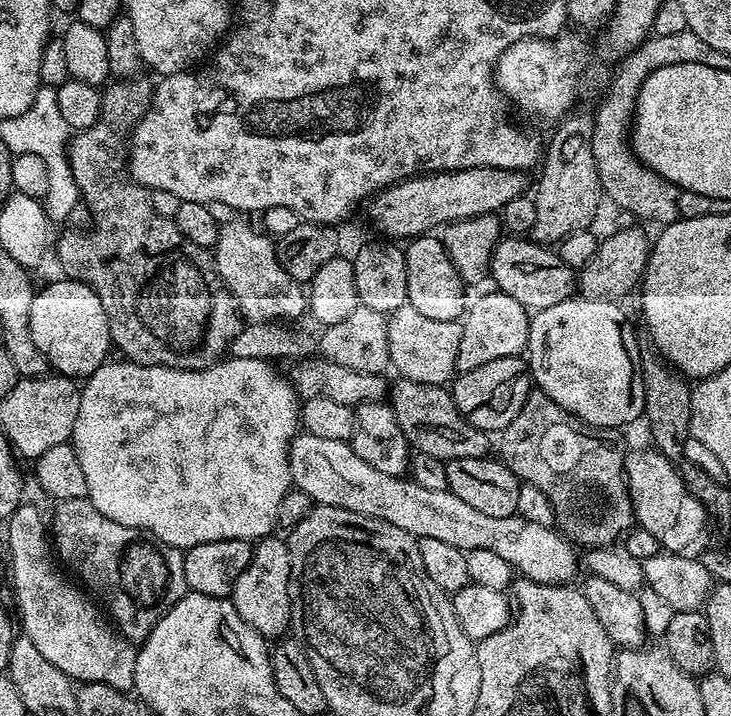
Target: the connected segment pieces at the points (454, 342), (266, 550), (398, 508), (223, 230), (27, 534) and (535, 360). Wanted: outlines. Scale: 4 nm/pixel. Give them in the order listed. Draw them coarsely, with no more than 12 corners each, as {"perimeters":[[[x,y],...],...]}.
{"perimeters":[[[410,303],[388,316],[391,367],[414,382],[453,379],[463,326]],[[264,537],[230,597],[260,636],[294,614],[287,541]],[[297,435],[293,485],[523,579],[572,584],[577,549],[536,520],[382,474],[351,443]],[[221,223],[216,269],[248,324],[296,322],[308,294],[277,241]],[[34,505],[4,540],[23,635],[69,680],[128,692],[137,649],[63,571]],[[619,303],[529,322],[535,387],[583,424],[644,415],[641,341]]]}

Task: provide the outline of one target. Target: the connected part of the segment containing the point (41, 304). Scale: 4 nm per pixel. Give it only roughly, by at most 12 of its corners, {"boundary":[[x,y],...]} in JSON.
{"boundary":[[90,286],[33,295],[28,333],[59,375],[87,378],[113,347]]}

